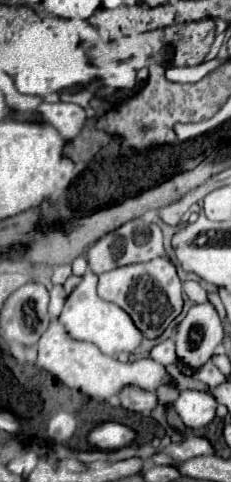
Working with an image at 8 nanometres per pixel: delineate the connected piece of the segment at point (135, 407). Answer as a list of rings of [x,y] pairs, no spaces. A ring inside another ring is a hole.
[[[125,387],[121,391],[121,405],[137,413],[149,413],[157,407],[157,393],[137,387]]]

